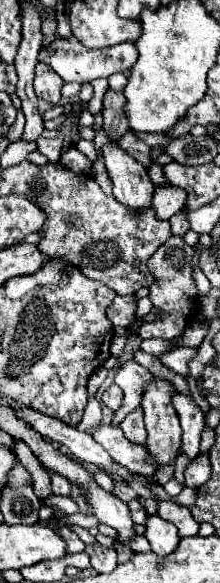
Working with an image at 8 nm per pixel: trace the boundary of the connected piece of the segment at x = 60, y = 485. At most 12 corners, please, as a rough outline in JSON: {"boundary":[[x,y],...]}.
{"boundary":[[57,474],[51,476],[51,490],[59,496],[69,496],[71,484],[67,478]]}

